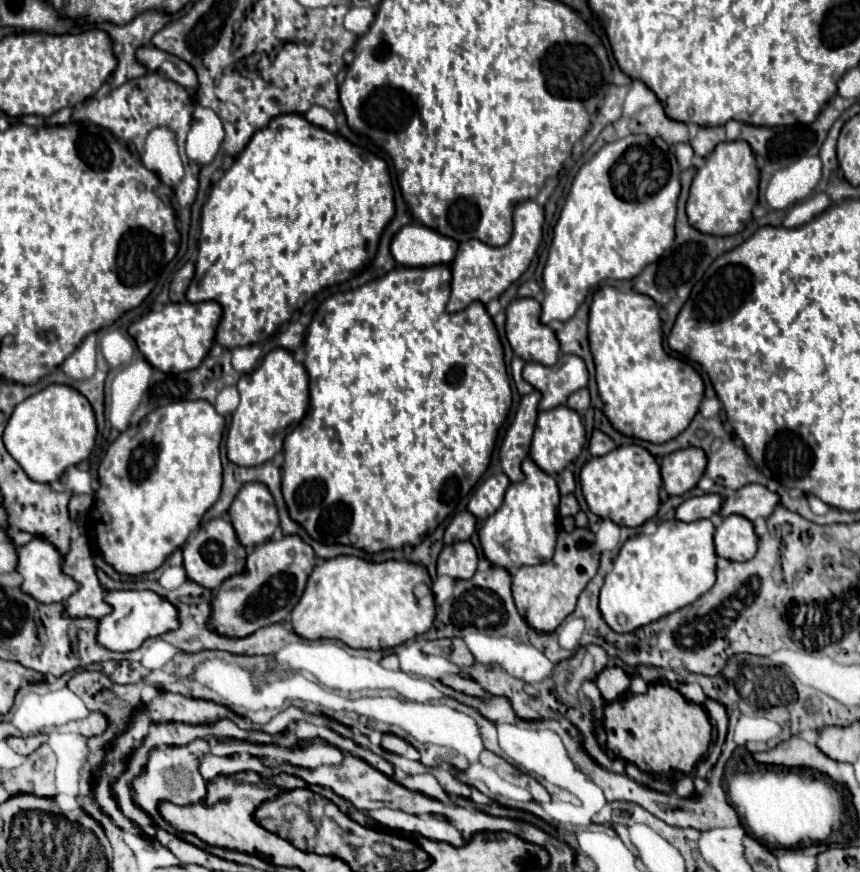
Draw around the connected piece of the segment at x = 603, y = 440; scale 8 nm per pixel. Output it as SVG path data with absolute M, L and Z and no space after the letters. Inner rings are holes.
M601 430L593 432L593 436L589 440L589 450L593 456L603 456L603 454L611 452L613 448L615 448L615 442L607 434L603 434Z

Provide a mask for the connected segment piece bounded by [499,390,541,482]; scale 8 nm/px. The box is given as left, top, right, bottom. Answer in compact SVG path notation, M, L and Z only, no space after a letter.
M537 390L523 396L519 402L517 414L505 434L499 456L501 456L503 472L509 476L511 482L521 482L525 478L521 472L521 462L529 456L533 428L535 428L535 420L539 412L537 410L539 400L541 400L541 394Z

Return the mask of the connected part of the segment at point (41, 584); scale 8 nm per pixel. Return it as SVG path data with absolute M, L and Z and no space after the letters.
M35 538L29 544L19 548L19 568L17 568L17 572L23 576L21 590L25 594L33 596L35 600L43 602L43 604L63 602L73 592L77 592L77 588L79 588L79 584L63 572L63 554L57 552L57 548L53 548L53 544L49 544L49 540L43 540L43 538Z

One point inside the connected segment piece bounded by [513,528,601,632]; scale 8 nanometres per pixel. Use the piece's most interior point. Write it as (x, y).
(545, 594)

